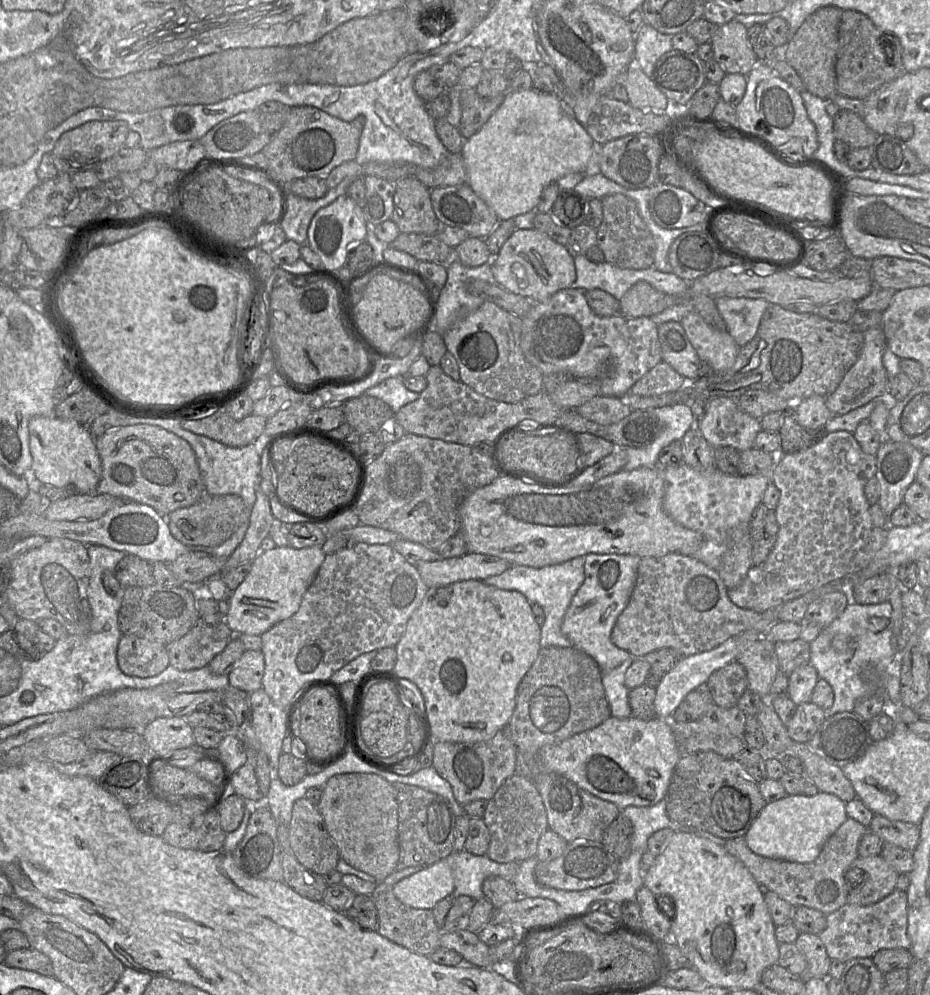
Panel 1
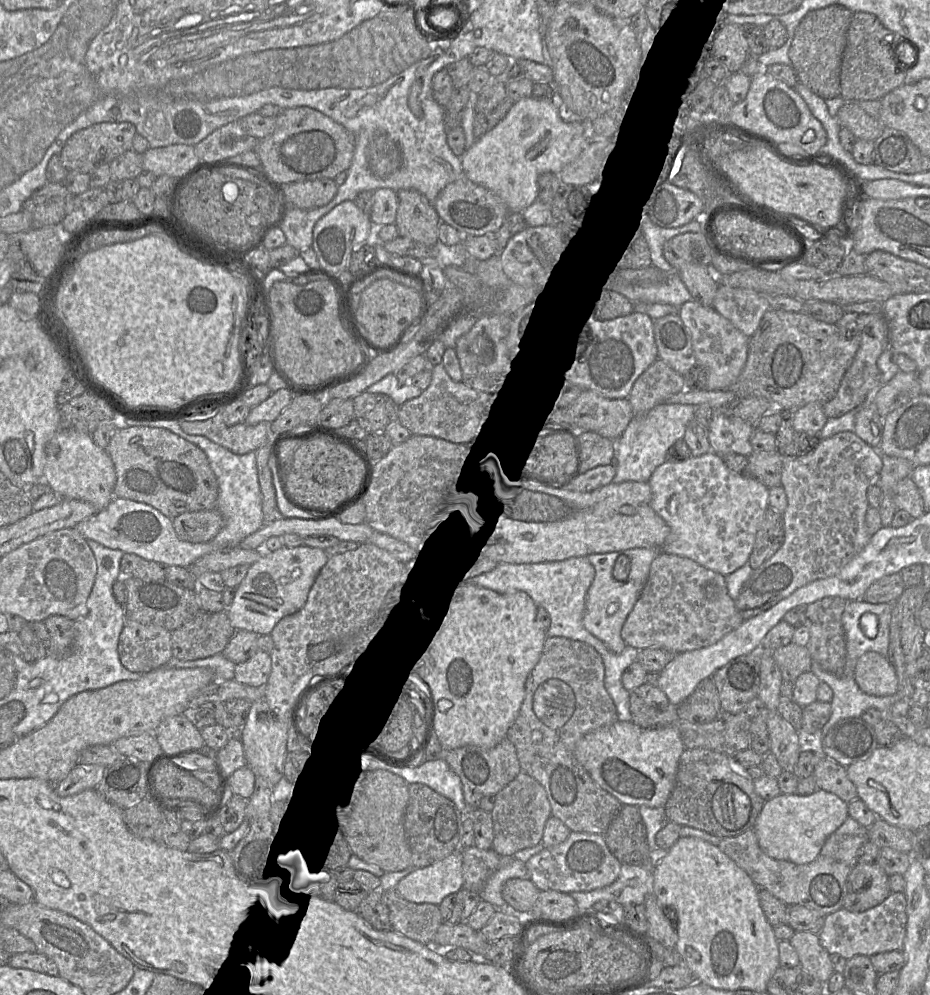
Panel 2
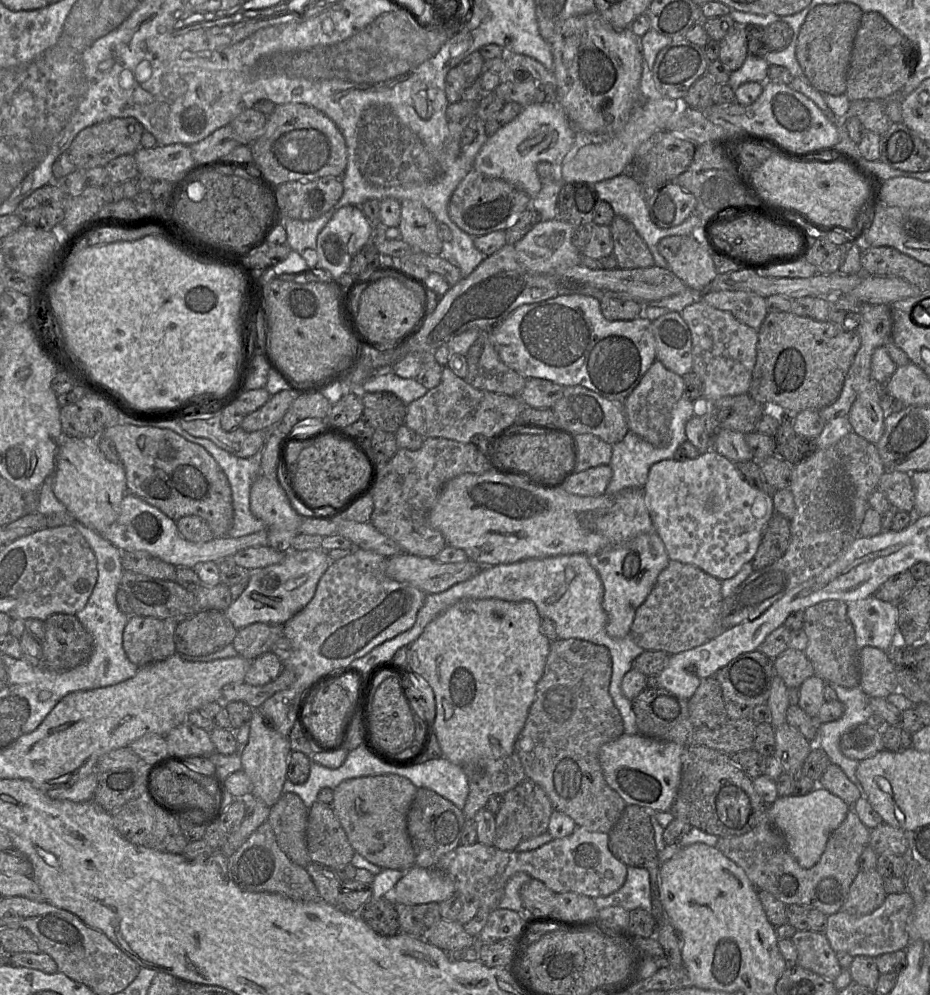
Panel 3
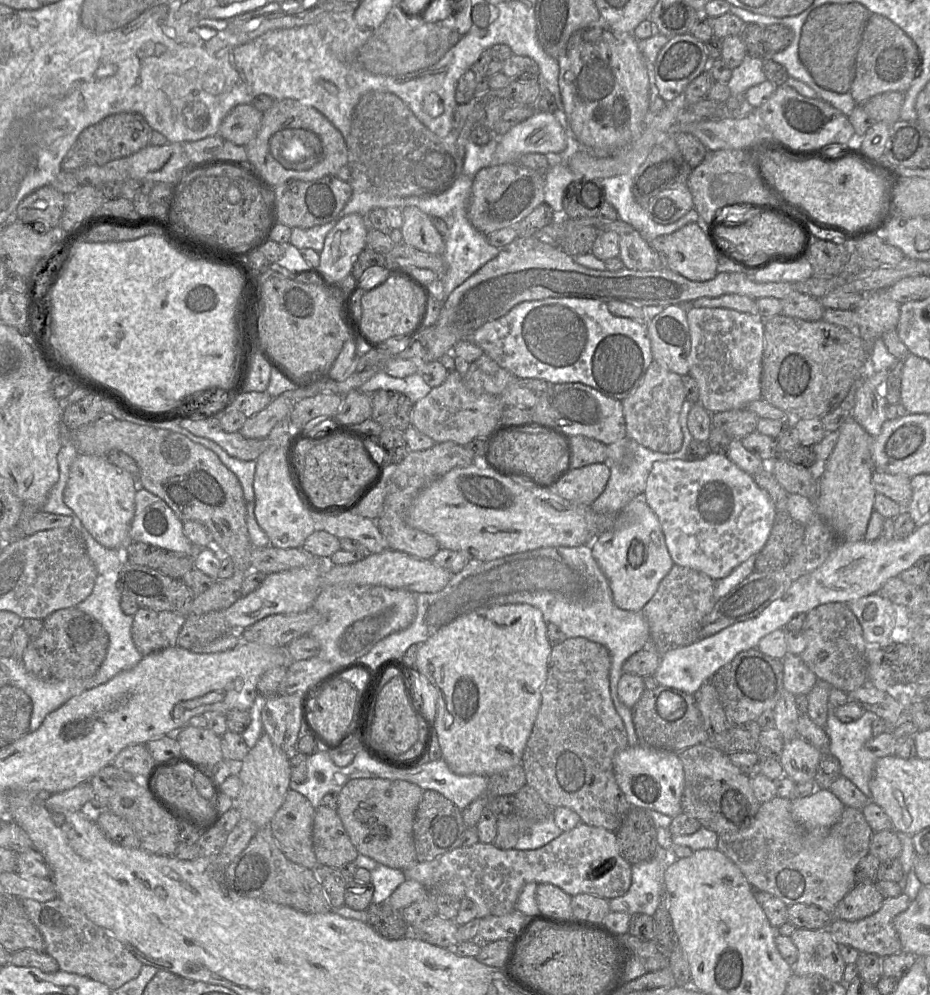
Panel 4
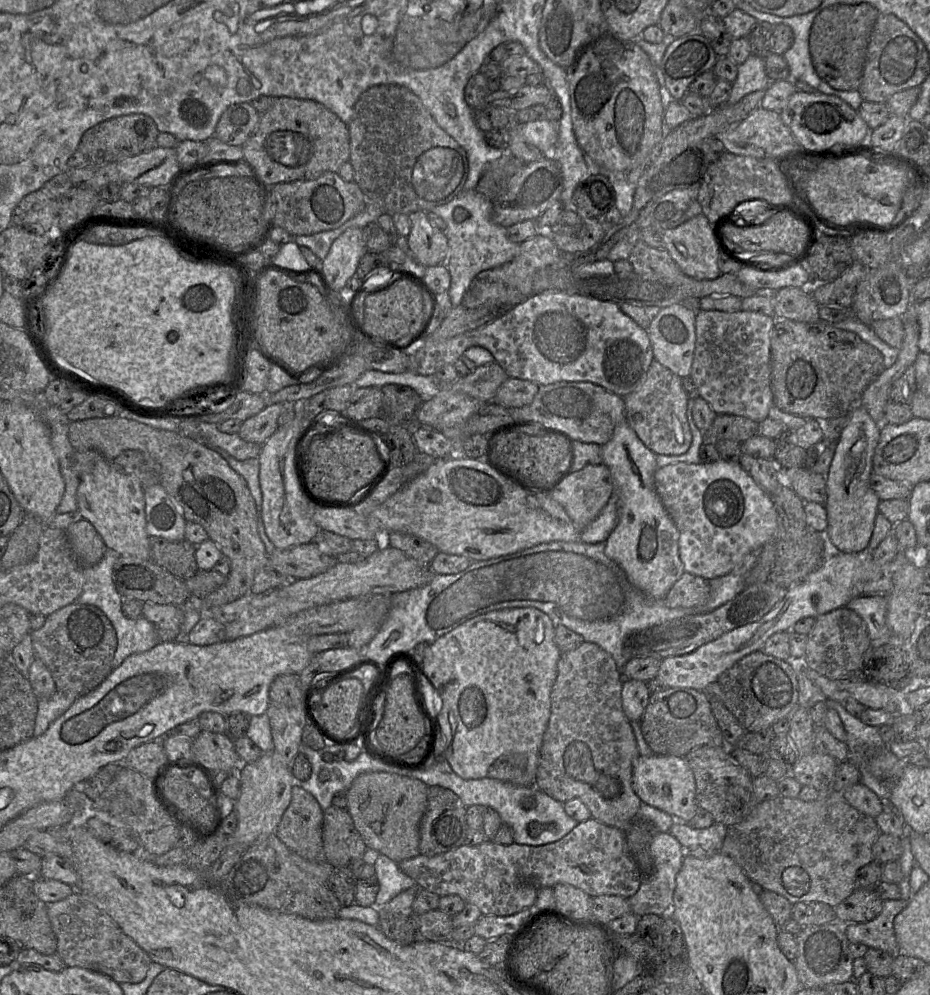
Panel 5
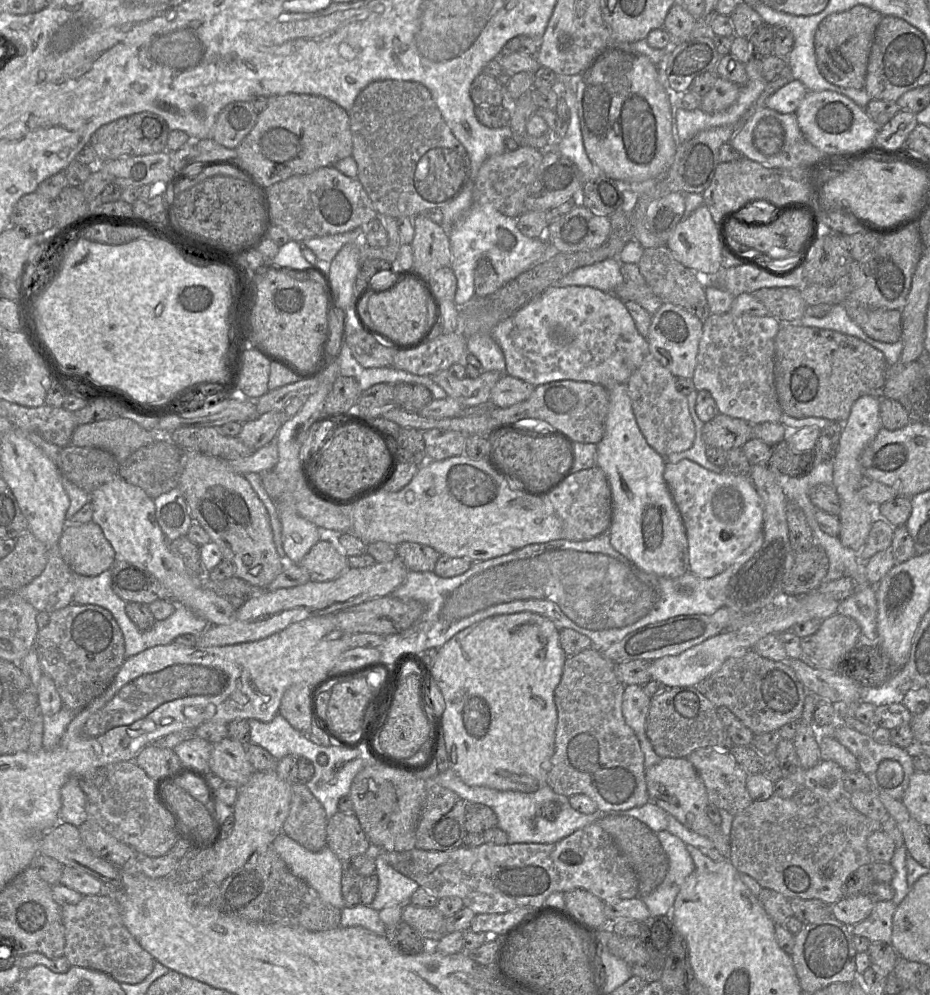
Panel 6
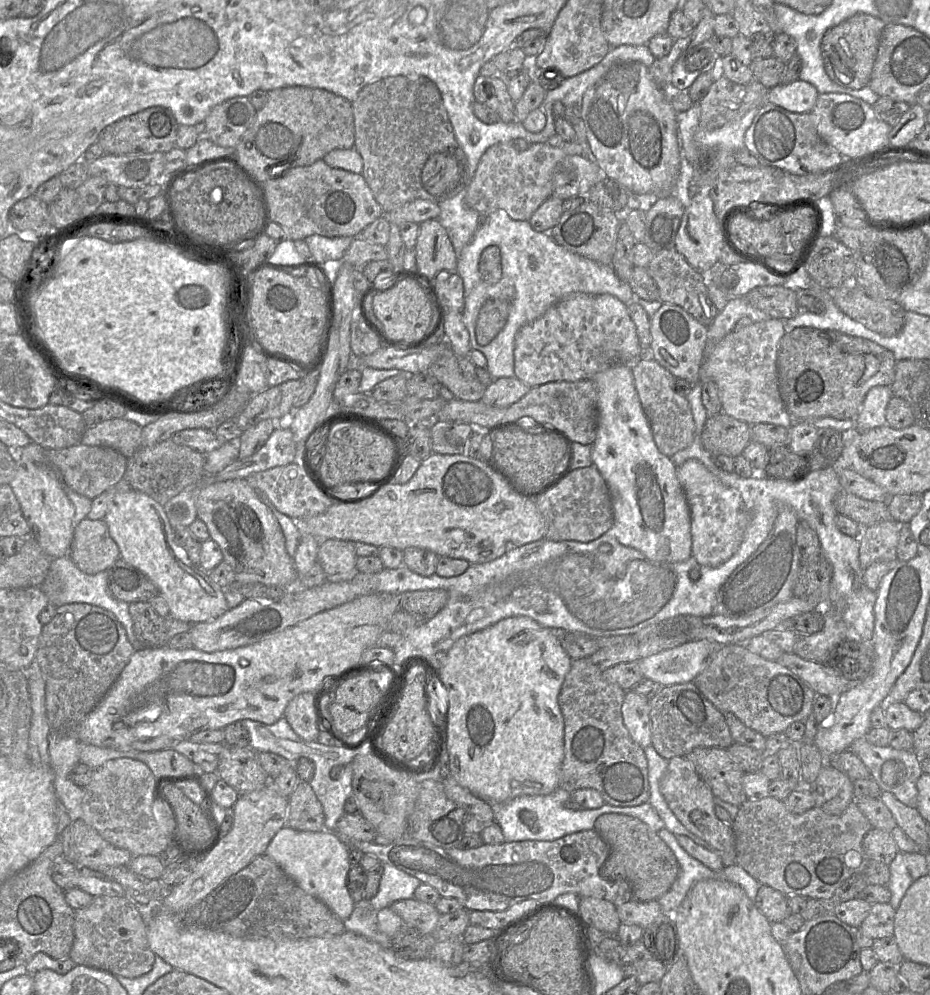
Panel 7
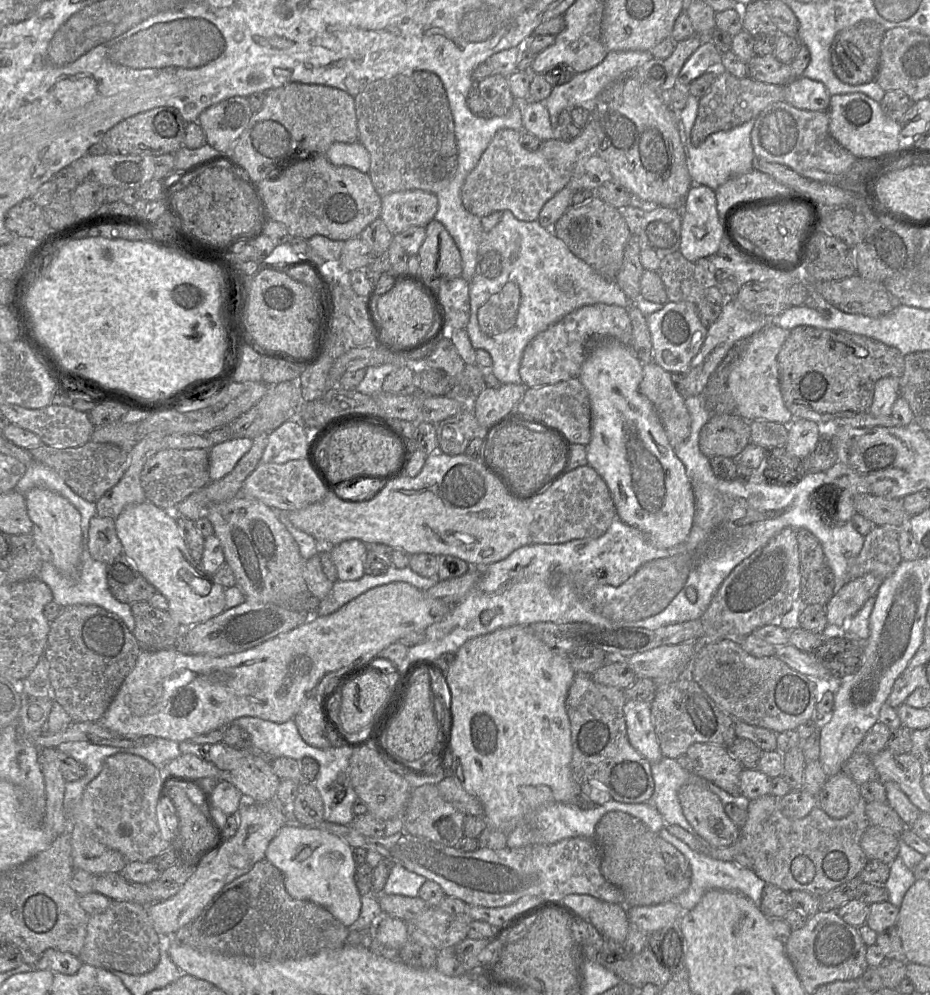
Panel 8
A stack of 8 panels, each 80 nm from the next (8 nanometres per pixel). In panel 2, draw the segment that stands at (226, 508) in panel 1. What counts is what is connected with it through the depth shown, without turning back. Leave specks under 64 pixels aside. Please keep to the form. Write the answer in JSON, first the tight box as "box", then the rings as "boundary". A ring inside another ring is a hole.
{"box":[172,508,222,543],"boundary":[[[215,508],[196,512],[186,512],[172,520],[179,539],[190,543],[212,541],[222,528],[222,516]]]}

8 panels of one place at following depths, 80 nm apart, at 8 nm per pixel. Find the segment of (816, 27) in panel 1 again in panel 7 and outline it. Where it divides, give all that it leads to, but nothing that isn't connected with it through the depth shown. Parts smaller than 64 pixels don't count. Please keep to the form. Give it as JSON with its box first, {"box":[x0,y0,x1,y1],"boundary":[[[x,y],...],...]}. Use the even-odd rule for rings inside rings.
{"box":[821,13,885,89],"boundary":[[[857,13],[825,32],[821,40],[821,54],[825,71],[834,83],[850,89],[861,89],[869,84],[885,26],[877,17]]]}

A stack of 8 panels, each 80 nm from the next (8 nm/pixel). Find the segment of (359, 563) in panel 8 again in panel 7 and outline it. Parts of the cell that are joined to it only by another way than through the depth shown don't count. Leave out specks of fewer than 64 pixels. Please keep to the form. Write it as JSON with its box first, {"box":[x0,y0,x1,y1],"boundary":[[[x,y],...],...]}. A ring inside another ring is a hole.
{"box":[317,539,359,582],"boundary":[[[335,539],[321,540],[317,563],[322,567],[327,582],[352,580],[359,572],[354,543]]]}

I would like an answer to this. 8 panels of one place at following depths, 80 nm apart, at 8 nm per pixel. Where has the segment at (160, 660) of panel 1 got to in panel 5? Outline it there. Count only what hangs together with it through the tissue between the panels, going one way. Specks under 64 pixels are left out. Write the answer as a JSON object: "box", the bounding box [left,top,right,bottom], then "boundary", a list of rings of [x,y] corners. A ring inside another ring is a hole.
{"box":[142,602,184,643],"boundary":[[[146,602],[143,604],[142,617],[153,624],[161,643],[173,642],[184,621],[182,607],[172,604]]]}

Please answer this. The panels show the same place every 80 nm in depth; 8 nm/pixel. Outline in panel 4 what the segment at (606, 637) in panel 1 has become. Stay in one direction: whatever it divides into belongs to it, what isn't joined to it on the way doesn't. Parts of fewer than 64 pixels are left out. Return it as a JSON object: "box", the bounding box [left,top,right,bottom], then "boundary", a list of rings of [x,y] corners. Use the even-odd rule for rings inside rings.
{"box":[591,496,674,612],"boundary":[[[643,496],[633,498],[625,506],[625,512],[632,514],[632,524],[598,536],[591,543],[591,548],[593,558],[609,582],[614,604],[622,610],[639,612],[653,597],[674,562],[658,518]]]}

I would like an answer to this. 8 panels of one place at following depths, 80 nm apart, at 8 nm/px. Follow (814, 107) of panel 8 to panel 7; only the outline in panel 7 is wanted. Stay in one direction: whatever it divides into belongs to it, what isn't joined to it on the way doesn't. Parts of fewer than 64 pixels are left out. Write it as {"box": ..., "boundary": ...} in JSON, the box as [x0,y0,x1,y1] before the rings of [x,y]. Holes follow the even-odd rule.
{"box":[767,79,818,113],"boundary":[[[797,79],[769,89],[767,101],[793,113],[808,113],[814,107],[818,95],[812,84]]]}

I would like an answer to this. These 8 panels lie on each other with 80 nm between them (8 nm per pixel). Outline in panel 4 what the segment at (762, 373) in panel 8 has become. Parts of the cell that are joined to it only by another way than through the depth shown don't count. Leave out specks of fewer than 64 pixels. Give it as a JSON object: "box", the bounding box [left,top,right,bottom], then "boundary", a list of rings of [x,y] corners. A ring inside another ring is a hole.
{"box":[686,307,764,414],"boundary":[[[692,307],[686,312],[691,336],[690,372],[699,388],[699,403],[711,414],[716,412],[745,408],[750,402],[761,398],[760,377],[762,371],[762,355],[764,349],[764,318],[759,314],[749,314],[727,308]]]}

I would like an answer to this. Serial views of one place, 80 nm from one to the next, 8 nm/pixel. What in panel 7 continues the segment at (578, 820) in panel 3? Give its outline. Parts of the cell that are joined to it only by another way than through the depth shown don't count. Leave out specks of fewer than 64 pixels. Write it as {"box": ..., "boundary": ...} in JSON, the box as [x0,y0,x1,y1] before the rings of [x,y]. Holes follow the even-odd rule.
{"box":[558,658,649,807],"boundary":[[[589,658],[572,661],[571,669],[562,684],[558,703],[564,718],[564,759],[561,765],[559,788],[568,792],[582,788],[597,790],[605,804],[620,807],[639,806],[649,801],[648,761],[644,750],[630,736],[624,724],[622,704],[626,690],[605,679],[603,670]]]}

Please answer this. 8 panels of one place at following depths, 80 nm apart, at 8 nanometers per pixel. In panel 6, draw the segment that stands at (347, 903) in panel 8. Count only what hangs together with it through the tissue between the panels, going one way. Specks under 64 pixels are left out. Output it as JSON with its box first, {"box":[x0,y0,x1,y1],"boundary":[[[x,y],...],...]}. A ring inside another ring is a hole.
{"box":[271,833,346,910],"boundary":[[[280,833],[271,845],[288,866],[290,871],[311,886],[319,894],[322,900],[340,910],[345,908],[341,893],[341,878],[346,864],[342,862],[327,846],[318,852],[312,852],[284,833]]]}

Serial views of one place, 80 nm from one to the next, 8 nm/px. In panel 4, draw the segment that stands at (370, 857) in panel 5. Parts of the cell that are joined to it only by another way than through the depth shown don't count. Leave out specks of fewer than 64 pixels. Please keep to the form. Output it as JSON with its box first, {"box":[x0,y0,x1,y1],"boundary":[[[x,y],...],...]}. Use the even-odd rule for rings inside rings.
{"box":[353,853,407,904],"boundary":[[[360,853],[353,862],[358,868],[371,871],[371,882],[374,885],[373,904],[387,901],[395,889],[407,879],[402,870],[378,864],[372,858]]]}

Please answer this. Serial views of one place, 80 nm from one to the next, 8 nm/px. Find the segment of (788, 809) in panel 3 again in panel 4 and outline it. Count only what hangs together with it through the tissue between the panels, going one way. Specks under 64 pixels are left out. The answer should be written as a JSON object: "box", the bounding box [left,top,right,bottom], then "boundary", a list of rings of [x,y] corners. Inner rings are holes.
{"box":[791,789,843,828],"boundary":[[[816,789],[810,796],[791,799],[793,819],[805,828],[830,828],[839,821],[843,803],[827,789]]]}

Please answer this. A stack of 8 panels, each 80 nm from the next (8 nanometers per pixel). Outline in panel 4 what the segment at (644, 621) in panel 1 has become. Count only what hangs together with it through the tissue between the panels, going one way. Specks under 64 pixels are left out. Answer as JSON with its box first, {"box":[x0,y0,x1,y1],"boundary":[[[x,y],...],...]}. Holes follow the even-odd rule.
{"box":[641,565,716,654],"boundary":[[[673,565],[670,572],[661,580],[653,597],[641,610],[649,625],[652,649],[663,654],[698,641],[702,621],[716,603],[714,583],[713,579],[699,571]]]}

